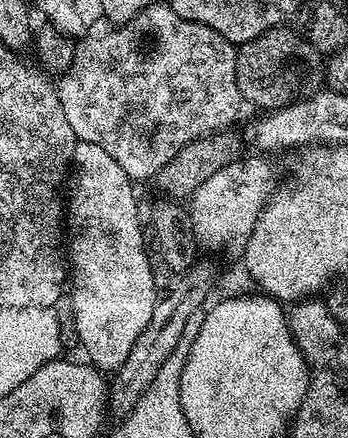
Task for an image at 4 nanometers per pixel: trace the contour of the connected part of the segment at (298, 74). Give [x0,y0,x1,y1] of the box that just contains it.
[236,27,323,111]

